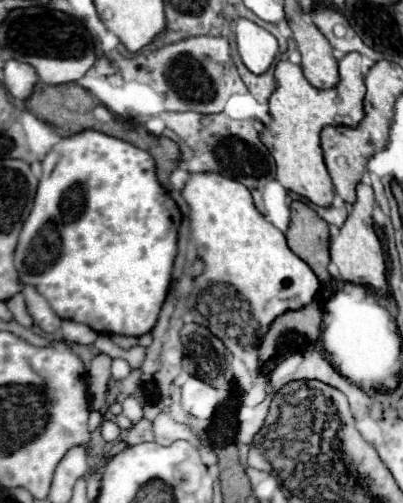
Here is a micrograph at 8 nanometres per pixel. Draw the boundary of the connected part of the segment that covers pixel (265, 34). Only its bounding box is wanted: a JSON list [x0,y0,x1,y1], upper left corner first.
[233,19,279,75]

